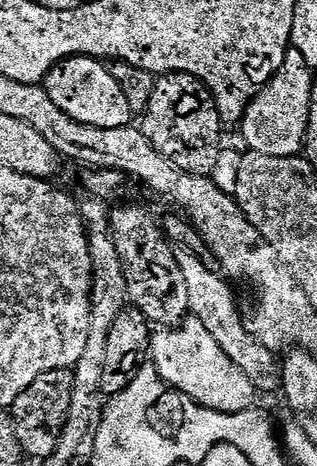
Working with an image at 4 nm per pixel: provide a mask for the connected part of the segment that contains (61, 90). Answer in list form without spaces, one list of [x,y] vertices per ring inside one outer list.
[[[70,57],[59,61],[46,74],[44,88],[52,103],[72,119],[92,127],[124,127],[130,125],[130,101],[122,85],[105,69],[97,57]]]

